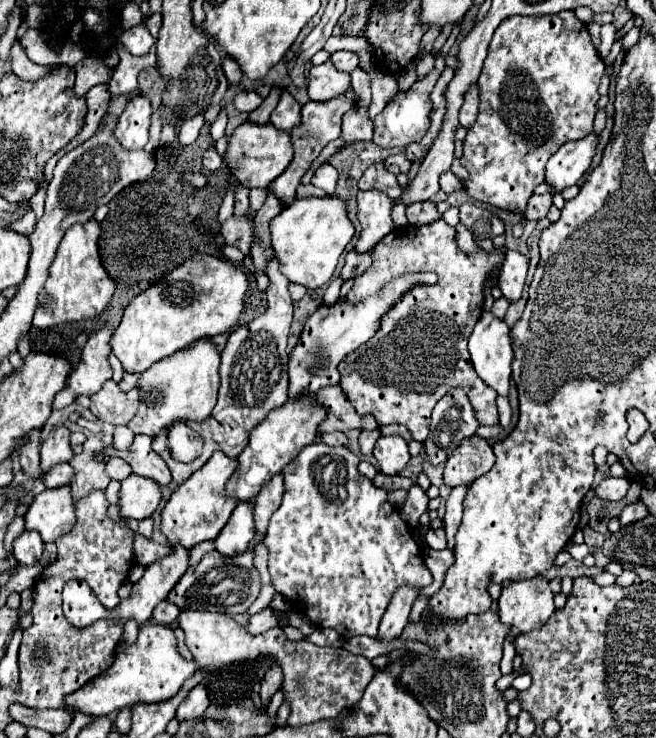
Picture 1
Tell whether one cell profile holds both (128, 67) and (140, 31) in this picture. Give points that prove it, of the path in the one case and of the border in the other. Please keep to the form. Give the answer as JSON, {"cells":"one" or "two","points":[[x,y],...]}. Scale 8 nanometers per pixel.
{"cells":"two","points":[[120,43],[132,55],[138,57],[144,57],[144,55],[148,55],[148,53],[150,53],[150,51],[152,50],[152,46],[155,43]]}

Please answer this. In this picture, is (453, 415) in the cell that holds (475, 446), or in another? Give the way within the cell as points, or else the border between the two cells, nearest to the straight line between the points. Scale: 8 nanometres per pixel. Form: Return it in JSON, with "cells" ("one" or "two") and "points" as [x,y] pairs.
{"cells":"two","points":[[445,463],[448,460],[450,453],[454,451],[454,449],[458,447],[458,445],[462,443],[464,439],[469,439],[472,435],[475,434]]}

